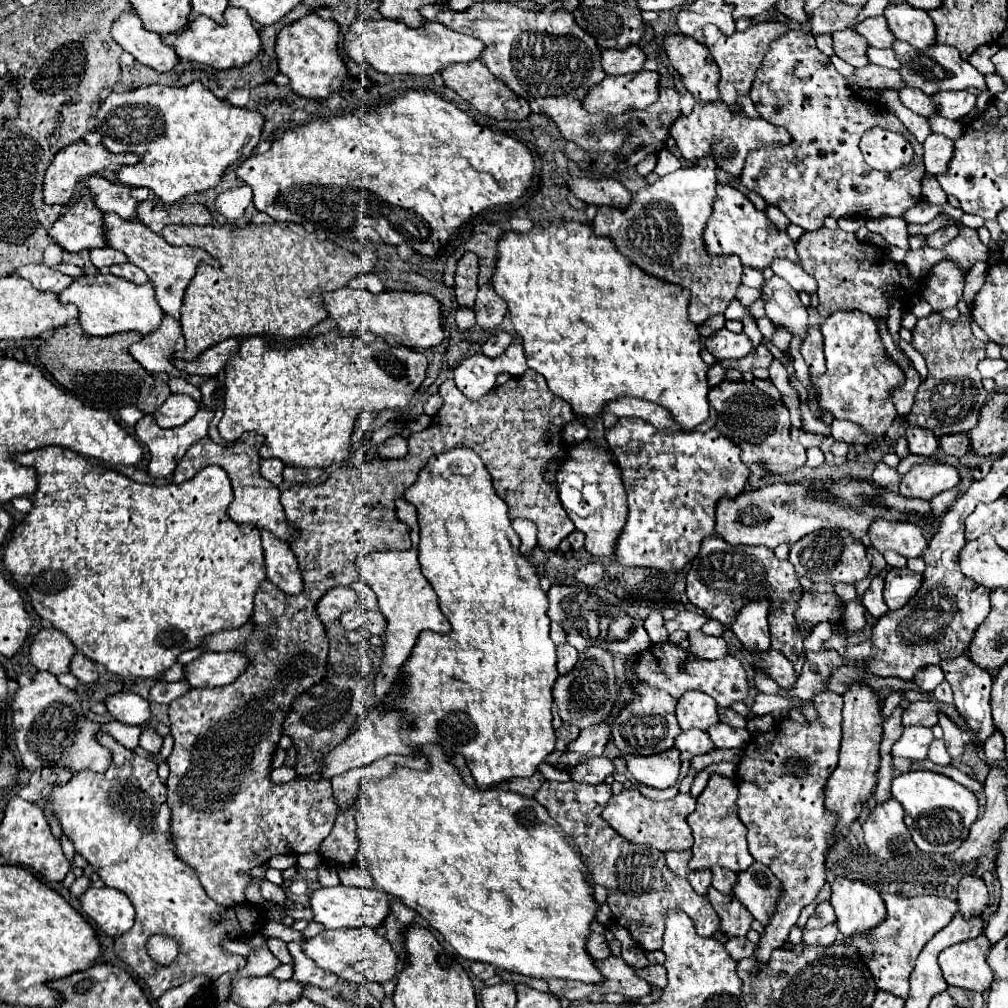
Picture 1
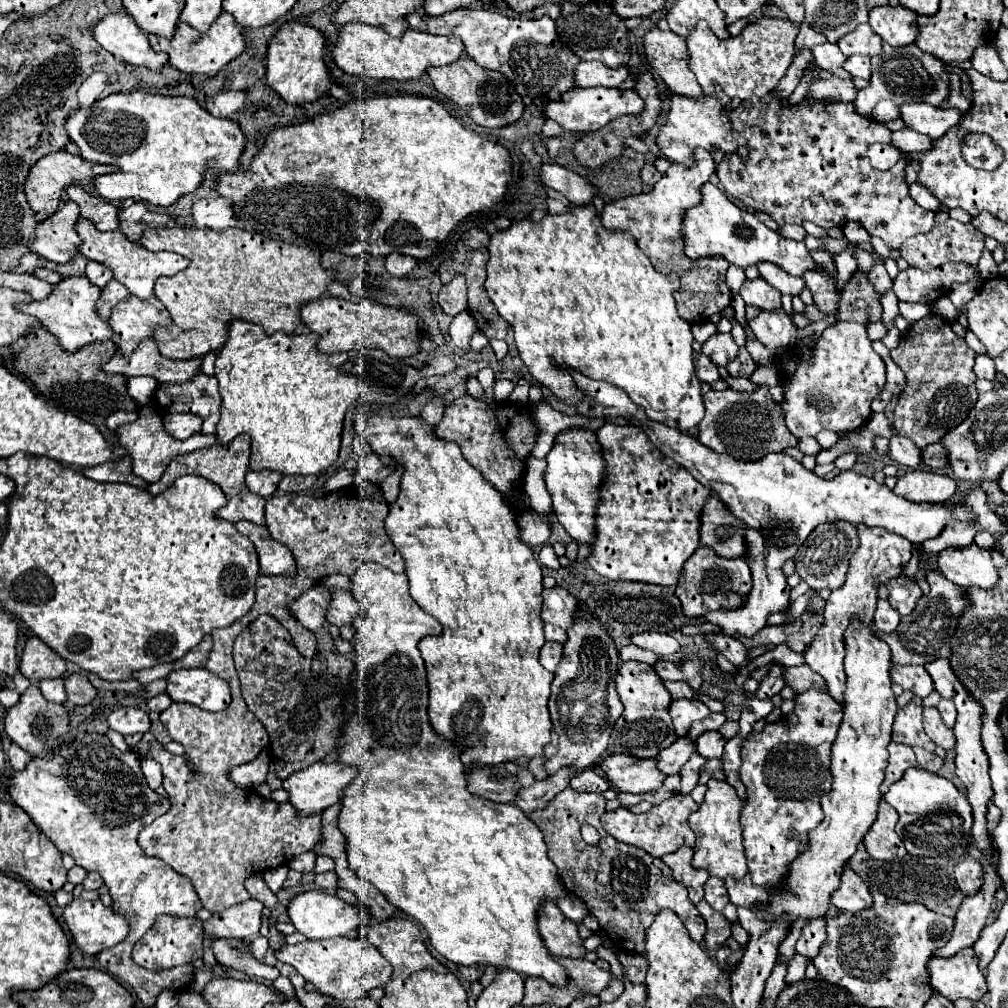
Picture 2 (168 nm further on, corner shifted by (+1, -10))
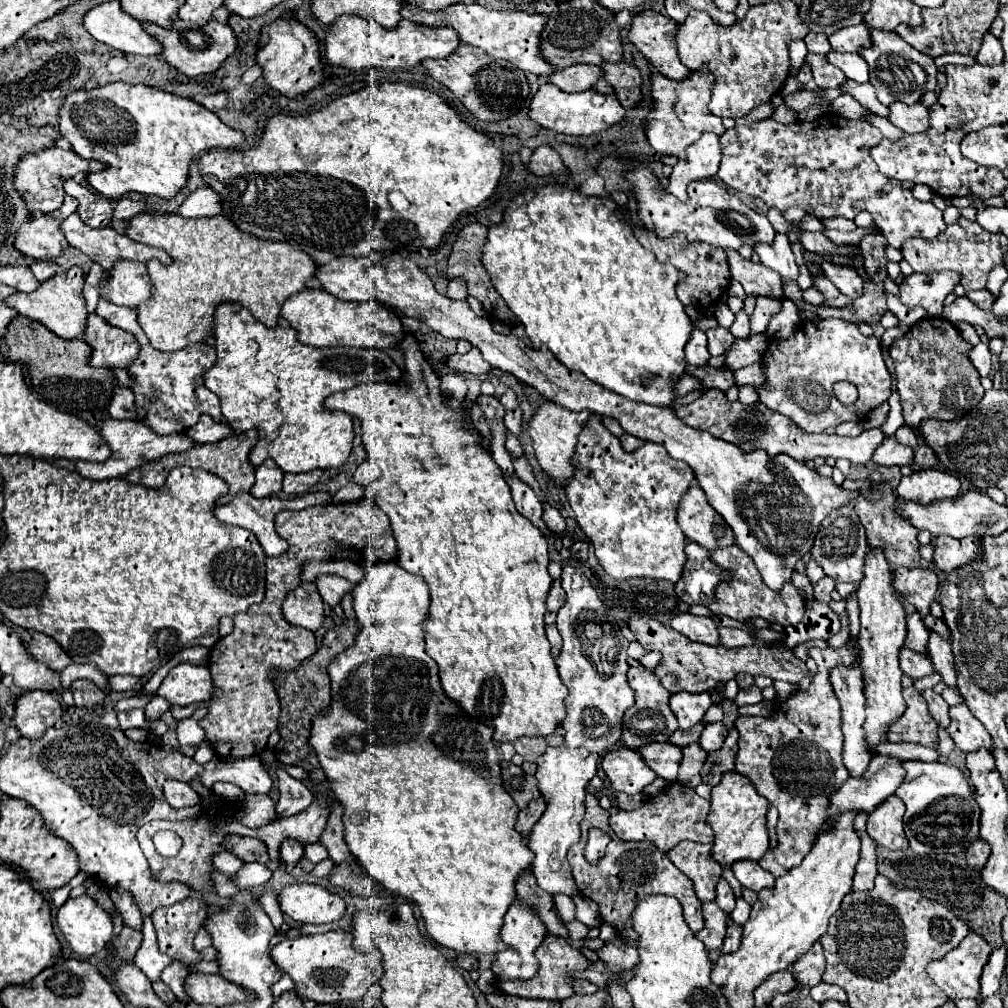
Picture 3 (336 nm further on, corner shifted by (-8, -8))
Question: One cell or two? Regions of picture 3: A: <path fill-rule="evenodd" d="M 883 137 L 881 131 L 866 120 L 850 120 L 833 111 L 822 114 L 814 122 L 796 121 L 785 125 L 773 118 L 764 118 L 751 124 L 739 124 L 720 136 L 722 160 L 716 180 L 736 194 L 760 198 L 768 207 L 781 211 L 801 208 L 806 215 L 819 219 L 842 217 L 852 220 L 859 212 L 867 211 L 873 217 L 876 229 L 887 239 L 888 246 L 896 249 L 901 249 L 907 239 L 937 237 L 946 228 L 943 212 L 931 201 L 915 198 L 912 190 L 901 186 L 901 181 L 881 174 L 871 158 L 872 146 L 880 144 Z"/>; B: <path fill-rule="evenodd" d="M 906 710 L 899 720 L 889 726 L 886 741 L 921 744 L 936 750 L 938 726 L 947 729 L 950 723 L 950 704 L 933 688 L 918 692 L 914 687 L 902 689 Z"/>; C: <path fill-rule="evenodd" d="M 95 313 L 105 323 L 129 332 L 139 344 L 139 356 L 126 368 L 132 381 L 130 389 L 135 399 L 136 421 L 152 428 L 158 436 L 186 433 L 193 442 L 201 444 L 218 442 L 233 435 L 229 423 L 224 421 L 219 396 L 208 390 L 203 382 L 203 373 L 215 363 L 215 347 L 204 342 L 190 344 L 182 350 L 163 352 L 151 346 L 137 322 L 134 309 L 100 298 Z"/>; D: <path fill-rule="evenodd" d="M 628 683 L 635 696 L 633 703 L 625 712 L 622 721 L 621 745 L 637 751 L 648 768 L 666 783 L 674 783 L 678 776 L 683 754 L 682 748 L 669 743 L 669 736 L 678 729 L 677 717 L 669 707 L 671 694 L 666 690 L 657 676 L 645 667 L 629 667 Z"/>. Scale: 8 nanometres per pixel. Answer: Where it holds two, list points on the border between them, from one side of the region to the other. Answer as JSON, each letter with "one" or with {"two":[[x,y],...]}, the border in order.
{"A":"one","B":{"two":[[920,693],[929,714],[938,725]]},"C":{"two":[[223,421],[203,414],[186,433]]},"D":{"two":[[668,741],[645,743],[635,750]]}}

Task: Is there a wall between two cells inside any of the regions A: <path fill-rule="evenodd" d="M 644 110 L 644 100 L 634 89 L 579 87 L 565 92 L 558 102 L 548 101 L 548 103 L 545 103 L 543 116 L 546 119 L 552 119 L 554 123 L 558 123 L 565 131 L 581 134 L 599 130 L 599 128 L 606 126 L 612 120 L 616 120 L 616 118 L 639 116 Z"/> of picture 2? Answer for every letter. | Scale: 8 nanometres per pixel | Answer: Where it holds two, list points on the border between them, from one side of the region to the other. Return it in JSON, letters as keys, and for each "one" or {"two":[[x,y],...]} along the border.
{"A":"one"}

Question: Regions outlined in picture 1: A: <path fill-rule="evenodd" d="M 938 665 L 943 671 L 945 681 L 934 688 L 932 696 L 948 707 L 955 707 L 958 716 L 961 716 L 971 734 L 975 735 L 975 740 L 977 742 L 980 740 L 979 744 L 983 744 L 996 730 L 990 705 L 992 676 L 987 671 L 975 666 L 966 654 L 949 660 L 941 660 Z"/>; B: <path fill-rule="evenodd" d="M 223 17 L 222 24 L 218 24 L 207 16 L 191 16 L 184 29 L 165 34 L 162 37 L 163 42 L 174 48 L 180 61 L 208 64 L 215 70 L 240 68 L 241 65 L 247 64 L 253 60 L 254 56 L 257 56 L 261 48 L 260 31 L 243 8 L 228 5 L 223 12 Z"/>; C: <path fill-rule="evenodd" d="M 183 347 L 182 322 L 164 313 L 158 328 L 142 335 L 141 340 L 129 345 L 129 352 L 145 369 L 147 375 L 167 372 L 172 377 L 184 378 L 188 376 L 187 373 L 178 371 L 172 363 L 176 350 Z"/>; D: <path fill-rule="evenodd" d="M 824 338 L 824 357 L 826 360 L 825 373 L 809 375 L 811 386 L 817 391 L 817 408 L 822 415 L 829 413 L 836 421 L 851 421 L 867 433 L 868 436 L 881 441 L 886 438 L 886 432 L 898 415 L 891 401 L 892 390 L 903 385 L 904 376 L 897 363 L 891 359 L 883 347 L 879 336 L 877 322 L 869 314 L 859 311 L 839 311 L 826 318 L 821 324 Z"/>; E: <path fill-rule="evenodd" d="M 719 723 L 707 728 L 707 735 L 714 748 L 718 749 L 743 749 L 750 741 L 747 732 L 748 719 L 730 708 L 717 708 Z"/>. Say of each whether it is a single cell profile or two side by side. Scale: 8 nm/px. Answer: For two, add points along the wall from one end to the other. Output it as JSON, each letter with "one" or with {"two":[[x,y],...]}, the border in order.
{"A":{"two":[[945,681],[951,689],[954,706]]},"B":"one","C":"one","D":"one","E":{"two":[[719,722],[727,723],[734,727],[745,727]]}}

